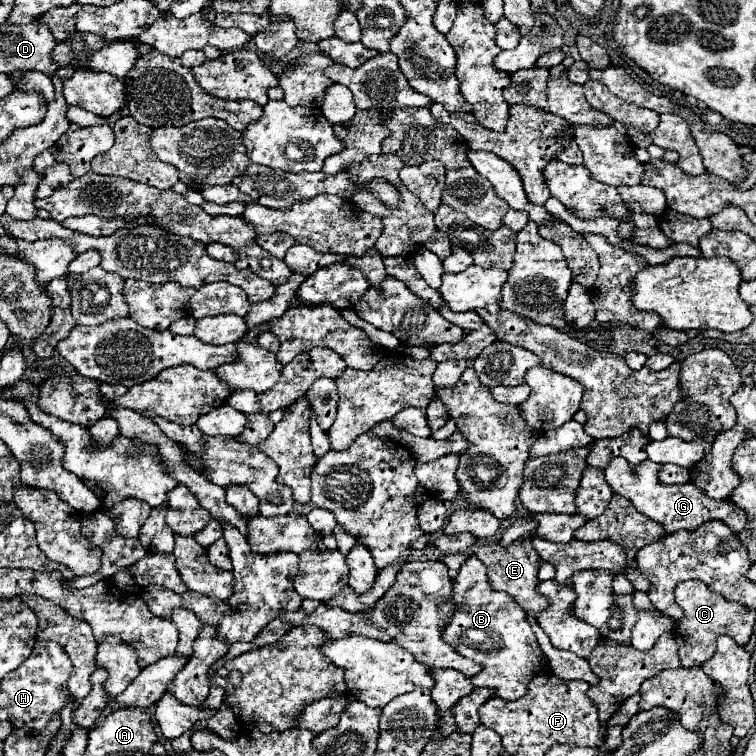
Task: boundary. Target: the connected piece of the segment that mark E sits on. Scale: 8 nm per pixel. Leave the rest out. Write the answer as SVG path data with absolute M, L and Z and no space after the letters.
M530 534L520 536L518 540L514 540L510 546L502 546L502 544L480 544L474 548L474 554L478 560L482 560L488 568L488 578L492 588L504 590L510 596L516 598L516 602L526 610L526 614L530 618L538 618L538 614L542 610L548 610L548 598L544 598L536 586L538 586L538 568L540 568L540 556L538 552L532 548L532 540Z

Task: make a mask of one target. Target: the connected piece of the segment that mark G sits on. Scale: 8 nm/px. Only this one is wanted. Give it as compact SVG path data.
M612 458L608 462L608 466L604 468L604 474L606 474L606 482L612 488L612 492L620 494L620 496L628 496L628 500L636 506L636 510L640 514L648 516L650 520L658 522L664 528L664 534L674 534L678 530L694 532L696 528L700 528L700 524L704 524L708 520L726 522L734 534L738 534L744 528L746 512L742 508L738 508L732 500L708 498L706 492L700 490L692 482L688 482L688 484L664 484L658 478L660 468L662 466L652 462L652 460L644 460L636 468L630 468L630 464L624 458Z

